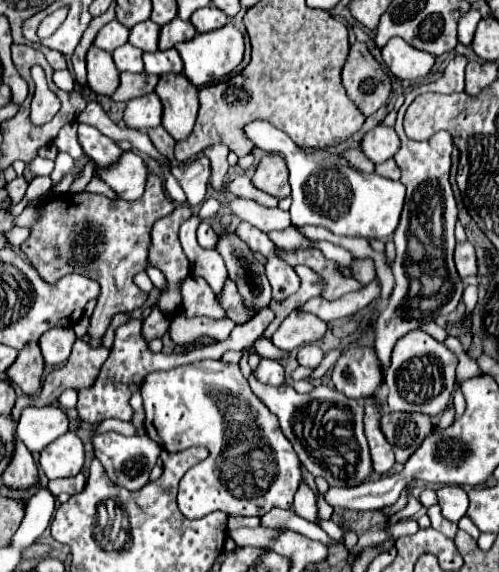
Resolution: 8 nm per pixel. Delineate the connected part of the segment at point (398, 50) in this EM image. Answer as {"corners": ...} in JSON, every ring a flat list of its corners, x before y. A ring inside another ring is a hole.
{"corners":[[402,38,388,40,388,44,382,48,382,58,390,72,402,80,424,78,436,60,432,54,408,46]]}

